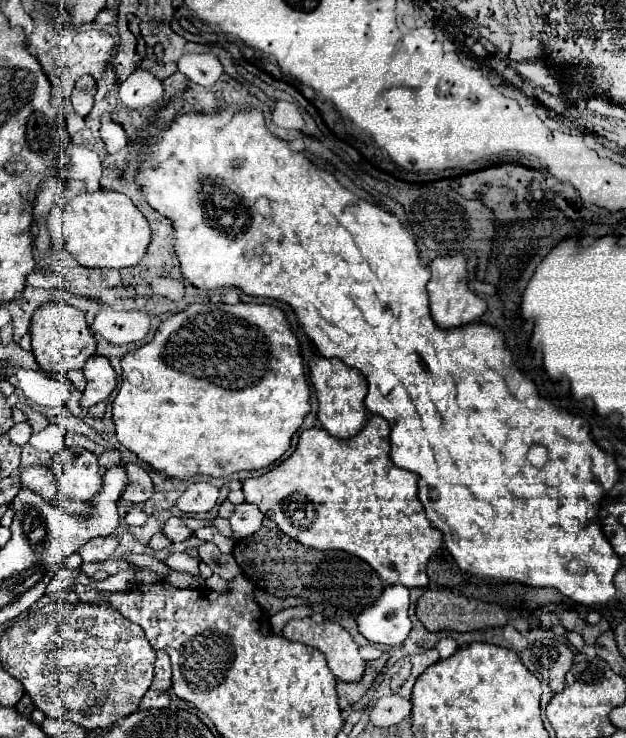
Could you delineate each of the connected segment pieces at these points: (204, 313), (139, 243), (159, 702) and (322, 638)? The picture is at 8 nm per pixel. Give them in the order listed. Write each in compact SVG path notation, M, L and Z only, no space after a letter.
M207 302L207 304L191 304L183 312L177 312L169 316L165 322L159 324L153 340L121 360L123 368L123 382L119 388L119 394L113 402L113 422L117 430L117 440L131 452L135 452L143 462L147 462L157 472L163 472L167 478L193 478L197 474L213 476L213 478L227 478L241 470L259 470L267 468L273 462L277 462L291 446L291 436L297 432L297 428L303 424L305 416L309 414L309 386L303 370L303 358L299 352L299 342L295 334L291 332L291 326L285 318L285 314L277 306L269 304L245 304L239 302L235 306L223 304L223 302Z
M111 190L85 192L69 200L59 216L59 224L69 254L85 268L121 270L137 266L151 242L151 228L145 216L125 194Z
M147 690L147 694L141 700L141 710L151 710L151 708L167 708L171 702L167 692L159 690Z
M295 618L295 620L289 620L285 626L283 626L283 632L281 632L285 638L293 640L293 642L301 642L301 644L307 644L307 646L313 646L317 650L321 650L327 658L327 664L331 668L331 672L343 680L343 682L357 682L361 680L363 672L365 672L365 660L361 658L359 654L359 648L355 644L355 640L349 636L349 632L345 628L341 628L339 624L335 622L325 622L325 624L315 624L313 620L309 618Z

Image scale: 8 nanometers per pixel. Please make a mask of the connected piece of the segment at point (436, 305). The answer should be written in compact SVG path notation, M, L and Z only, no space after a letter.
M455 254L455 256L437 256L431 262L431 280L427 284L427 292L429 292L429 304L431 304L431 316L437 324L441 324L441 328L457 328L457 326L465 326L471 322L477 322L485 310L487 310L487 302L483 298L479 298L469 286L467 286L467 258L463 254Z

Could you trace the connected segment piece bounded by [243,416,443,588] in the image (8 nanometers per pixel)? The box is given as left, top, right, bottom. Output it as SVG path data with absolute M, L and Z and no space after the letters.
M371 416L367 424L349 440L333 438L321 426L301 432L295 452L283 460L275 470L257 478L243 480L245 502L255 504L263 516L277 522L277 526L297 542L315 550L345 550L367 564L387 582L401 582L407 588L427 586L425 564L441 548L441 532L433 530L425 518L423 506L417 498L417 476L397 468L389 458L389 422L381 416Z

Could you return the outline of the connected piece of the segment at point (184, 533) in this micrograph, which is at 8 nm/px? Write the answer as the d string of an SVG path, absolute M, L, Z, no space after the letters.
M169 518L163 526L163 534L171 540L171 542L183 542L187 538L193 536L193 532L185 526L185 522L181 518Z

